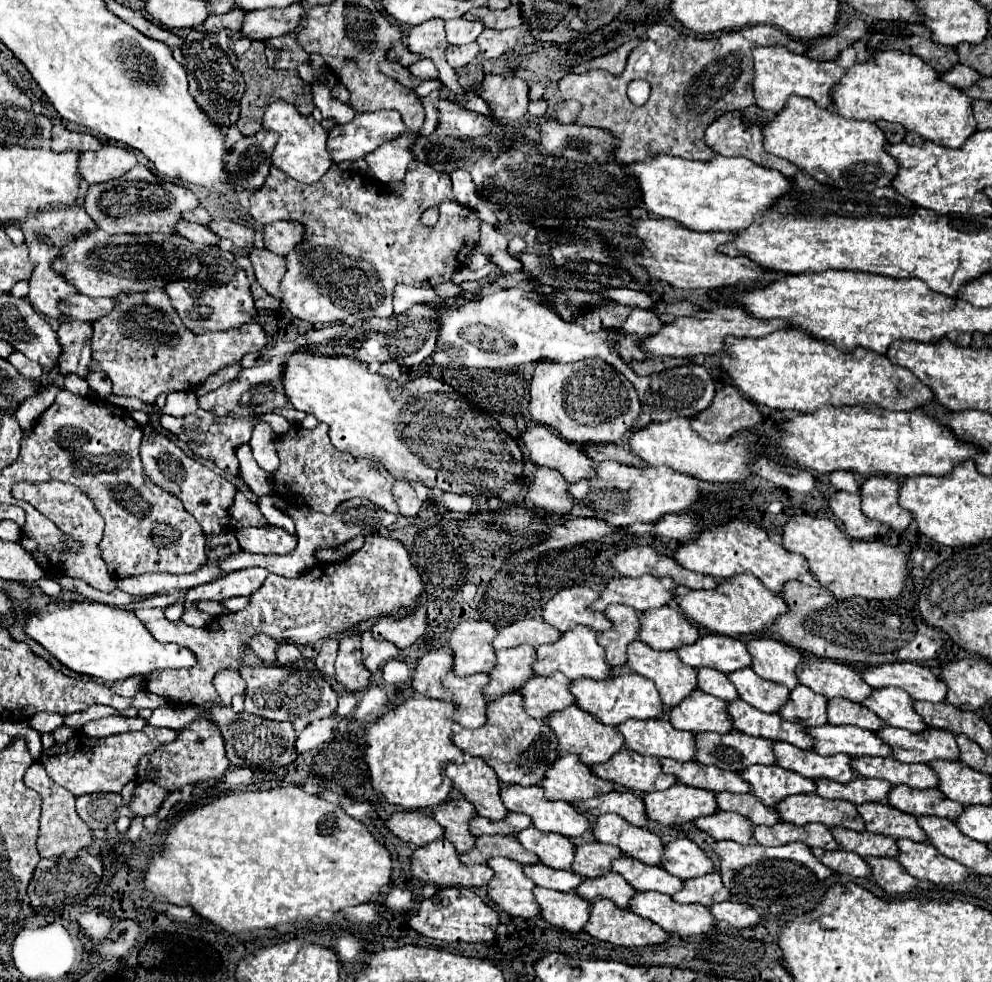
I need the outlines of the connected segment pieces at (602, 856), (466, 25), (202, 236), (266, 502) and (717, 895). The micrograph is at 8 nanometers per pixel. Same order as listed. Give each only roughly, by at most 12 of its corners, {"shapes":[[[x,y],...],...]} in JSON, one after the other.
{"shapes":[[[598,841],[580,845],[572,871],[582,877],[610,873],[624,853]],[[446,21],[450,45],[472,43],[482,31],[480,21]],[[180,221],[176,225],[182,237],[216,247],[220,237],[208,227]],[[270,495],[260,497],[262,515],[270,525],[296,535],[294,521],[272,505]],[[718,873],[686,879],[678,903],[712,905],[732,895]]]}

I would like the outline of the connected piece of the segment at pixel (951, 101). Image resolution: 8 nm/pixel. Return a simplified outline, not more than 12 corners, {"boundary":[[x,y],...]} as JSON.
{"boundary":[[882,51],[848,69],[836,113],[942,147],[976,133],[972,99],[934,67]]}

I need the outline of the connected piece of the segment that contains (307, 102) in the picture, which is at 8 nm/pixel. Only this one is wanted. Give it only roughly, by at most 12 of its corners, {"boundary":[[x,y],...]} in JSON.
{"boundary":[[264,43],[240,55],[246,81],[236,121],[242,135],[262,129],[274,101],[312,115],[312,87],[296,69],[268,67]]}

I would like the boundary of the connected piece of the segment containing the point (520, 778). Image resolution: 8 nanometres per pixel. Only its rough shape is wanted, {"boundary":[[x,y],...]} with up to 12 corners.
{"boundary":[[508,693],[480,729],[454,733],[508,785],[540,785],[558,759],[546,721]]}

